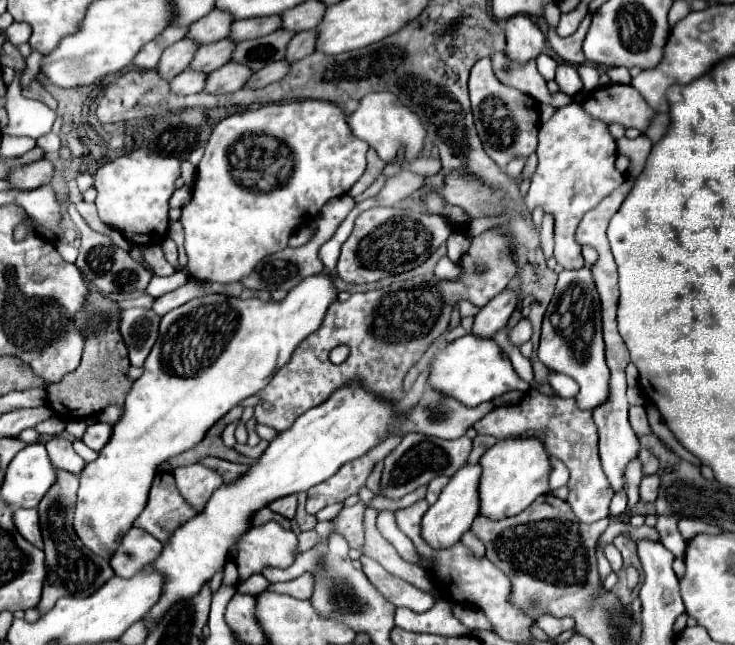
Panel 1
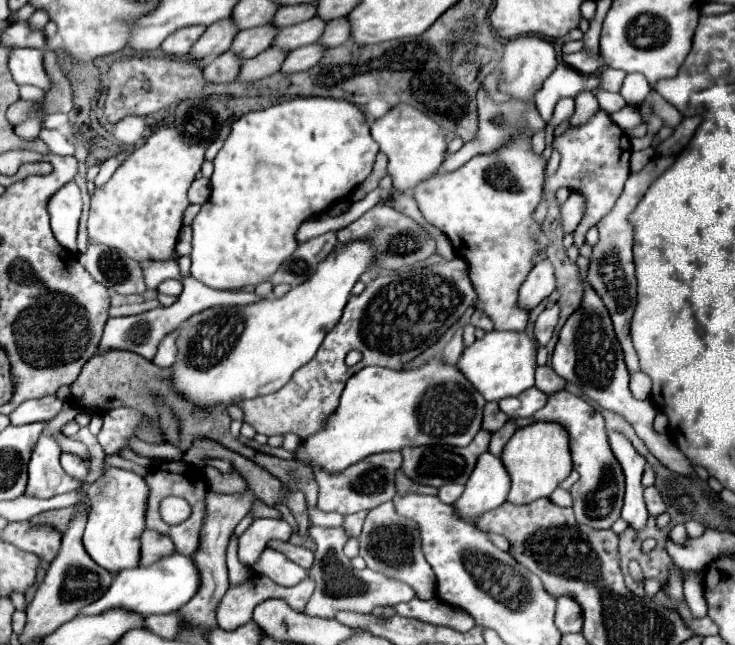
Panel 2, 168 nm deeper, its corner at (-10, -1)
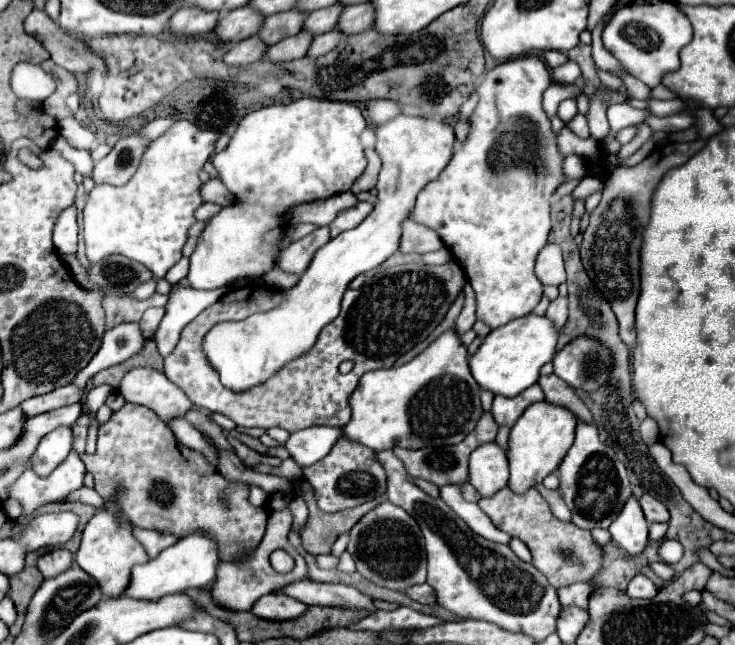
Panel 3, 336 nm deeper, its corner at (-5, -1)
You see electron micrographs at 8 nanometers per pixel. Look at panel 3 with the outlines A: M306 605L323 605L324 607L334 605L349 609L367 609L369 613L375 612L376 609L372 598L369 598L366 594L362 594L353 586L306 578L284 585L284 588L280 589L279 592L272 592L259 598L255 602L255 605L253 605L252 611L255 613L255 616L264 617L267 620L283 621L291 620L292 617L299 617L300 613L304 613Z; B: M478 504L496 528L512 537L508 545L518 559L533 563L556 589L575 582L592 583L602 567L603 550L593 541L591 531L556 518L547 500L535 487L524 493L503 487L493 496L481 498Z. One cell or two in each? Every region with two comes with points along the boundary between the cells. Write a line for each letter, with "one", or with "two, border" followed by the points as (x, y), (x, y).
A: two, border (280, 590), (283, 594), (299, 599), (305, 605)
B: two, border (512, 538), (520, 539), (528, 547), (532, 562)

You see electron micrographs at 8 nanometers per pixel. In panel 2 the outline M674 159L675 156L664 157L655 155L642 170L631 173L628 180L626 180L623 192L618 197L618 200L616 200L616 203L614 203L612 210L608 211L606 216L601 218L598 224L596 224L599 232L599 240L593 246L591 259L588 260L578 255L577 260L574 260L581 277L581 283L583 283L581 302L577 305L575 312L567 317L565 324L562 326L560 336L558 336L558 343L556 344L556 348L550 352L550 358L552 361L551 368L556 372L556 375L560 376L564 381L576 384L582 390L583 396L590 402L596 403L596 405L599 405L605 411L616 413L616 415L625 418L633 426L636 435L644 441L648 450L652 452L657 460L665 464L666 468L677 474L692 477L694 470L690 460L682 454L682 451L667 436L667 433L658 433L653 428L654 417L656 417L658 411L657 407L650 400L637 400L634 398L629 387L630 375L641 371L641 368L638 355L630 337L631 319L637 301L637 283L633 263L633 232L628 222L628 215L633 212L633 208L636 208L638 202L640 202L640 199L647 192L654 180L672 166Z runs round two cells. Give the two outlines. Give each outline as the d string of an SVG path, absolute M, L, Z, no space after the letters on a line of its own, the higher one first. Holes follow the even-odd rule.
M655 155L642 170L631 173L628 180L626 180L623 192L618 197L618 200L616 200L616 203L614 203L612 210L608 211L606 216L601 218L598 224L596 224L599 240L593 246L593 254L589 260L587 277L590 285L596 289L600 298L604 301L606 309L610 314L616 338L622 349L624 362L631 375L641 371L641 368L638 355L630 337L631 319L637 301L637 283L633 263L633 232L628 222L628 215L633 212L633 208L636 208L638 202L640 202L640 199L654 180L672 166L674 159L675 156L664 157Z
M578 255L577 260L574 260L574 262L577 265L581 283L583 283L583 295L575 312L567 317L565 324L562 326L556 348L550 352L551 368L564 381L576 384L587 400L596 403L605 411L616 413L616 415L625 418L633 426L636 435L644 441L648 450L652 452L657 460L665 464L666 468L677 474L692 477L694 470L690 460L682 454L677 445L667 436L667 433L658 433L653 428L654 417L656 417L658 411L657 407L650 400L637 400L632 395L629 387L631 374L628 372L624 362L624 356L614 332L612 319L604 301L588 281L587 272L590 261Z

